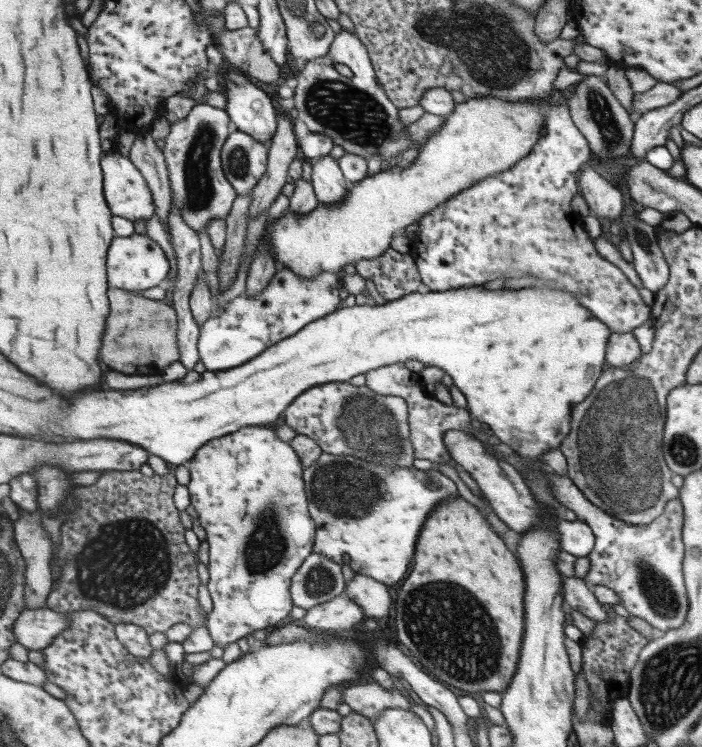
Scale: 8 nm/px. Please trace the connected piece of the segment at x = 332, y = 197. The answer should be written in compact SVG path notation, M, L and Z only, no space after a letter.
M321 156L314 165L312 182L320 204L339 204L347 198L347 188L353 184L344 175L339 160Z

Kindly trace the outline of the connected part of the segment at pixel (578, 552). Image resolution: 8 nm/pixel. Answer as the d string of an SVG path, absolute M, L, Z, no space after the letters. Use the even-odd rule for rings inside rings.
M559 519L557 532L561 532L561 548L563 548L563 551L569 552L576 558L583 558L591 554L596 538L585 521Z

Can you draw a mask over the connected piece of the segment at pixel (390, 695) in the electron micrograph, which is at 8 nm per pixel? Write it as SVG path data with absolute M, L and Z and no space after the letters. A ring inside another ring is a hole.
M361 682L357 685L347 686L344 690L345 703L353 711L361 713L363 716L376 720L381 714L391 708L411 708L411 703L399 688L383 687L375 682Z

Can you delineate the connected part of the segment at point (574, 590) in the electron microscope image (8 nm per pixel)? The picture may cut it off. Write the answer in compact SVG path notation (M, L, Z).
M572 576L565 577L565 602L593 622L605 621L607 614L603 612L601 604L597 602L591 587L585 584L584 579Z

